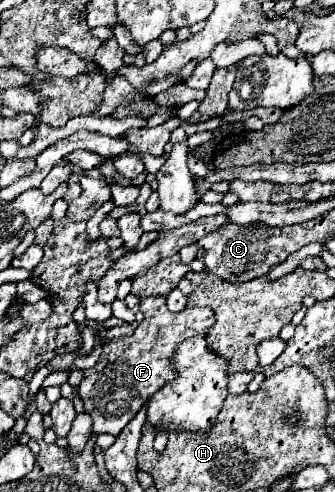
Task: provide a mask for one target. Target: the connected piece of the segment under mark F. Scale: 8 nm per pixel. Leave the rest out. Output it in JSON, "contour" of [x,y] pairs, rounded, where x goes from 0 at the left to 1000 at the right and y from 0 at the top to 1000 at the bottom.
{"contour":[[[433,604],[421,608],[421,620],[433,644],[409,661],[409,673],[391,685],[355,685],[313,697],[290,742],[248,754],[236,807],[254,819],[254,835],[278,848],[278,880],[290,884],[355,884],[439,811],[528,766],[522,742],[510,742],[528,701],[588,681],[612,685],[642,657],[630,624],[570,624],[510,636],[493,620],[493,604]]]}

